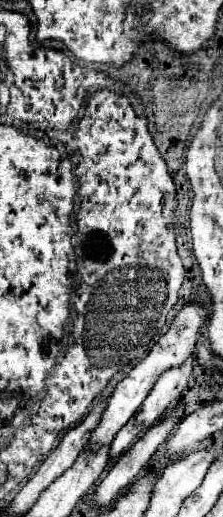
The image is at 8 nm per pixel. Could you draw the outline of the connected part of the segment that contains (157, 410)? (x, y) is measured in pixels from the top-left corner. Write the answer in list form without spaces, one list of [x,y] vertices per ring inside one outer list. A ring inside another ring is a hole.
[[[188,356],[182,366],[166,370],[158,378],[158,384],[154,384],[154,388],[146,396],[146,400],[142,402],[142,408],[134,414],[134,418],[128,420],[128,424],[114,438],[112,450],[110,450],[112,458],[128,450],[164,414],[164,410],[182,396],[186,382],[192,374],[192,362],[194,362],[194,356]]]

